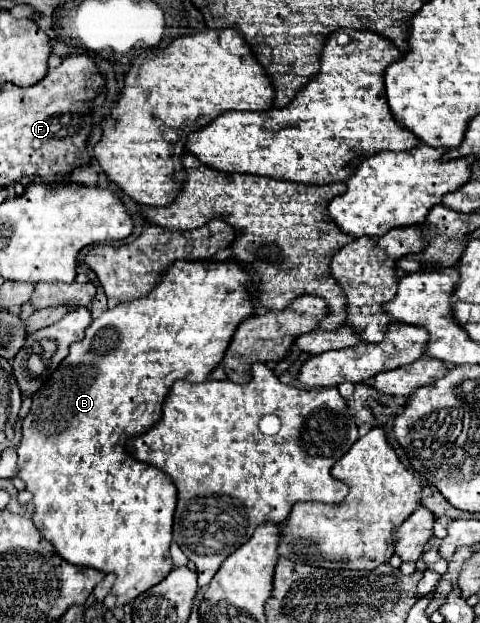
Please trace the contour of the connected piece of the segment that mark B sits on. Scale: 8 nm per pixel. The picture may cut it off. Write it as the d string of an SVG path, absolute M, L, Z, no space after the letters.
M176 261L176 263L172 263L148 295L134 299L130 303L118 303L116 307L106 309L98 319L92 321L92 325L86 329L86 337L80 343L70 345L68 357L58 365L56 373L50 375L50 379L44 383L44 389L40 389L40 393L32 395L30 413L22 419L22 439L18 445L18 477L24 481L26 491L30 491L34 495L32 497L32 505L34 505L32 521L34 521L36 529L54 545L56 553L60 557L64 557L64 561L78 565L78 567L92 567L92 569L98 569L106 575L114 573L116 581L114 581L110 593L116 597L118 607L128 605L130 601L134 601L134 597L138 597L146 589L160 583L174 567L168 547L172 543L172 517L174 517L174 507L176 507L176 487L172 485L172 479L168 475L164 475L160 469L156 469L152 465L144 465L144 463L130 457L124 451L124 443L130 435L144 433L144 429L150 429L160 419L162 403L164 403L174 381L178 381L178 379L184 379L188 383L206 381L208 373L222 361L224 351L232 339L232 333L236 331L236 327L240 325L242 319L246 319L254 313L254 307L252 307L250 295L248 295L248 287L246 287L248 279L250 279L248 273L244 273L234 263L202 263L202 261Z

